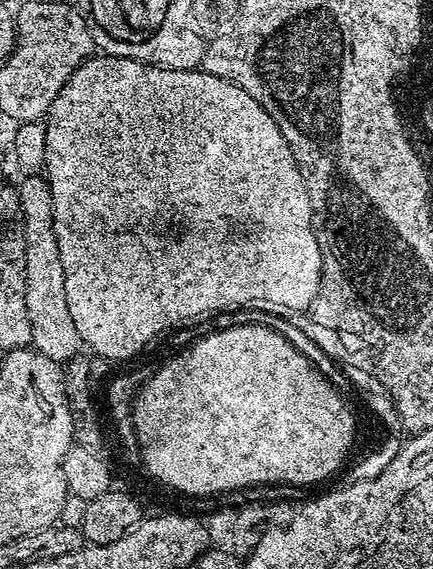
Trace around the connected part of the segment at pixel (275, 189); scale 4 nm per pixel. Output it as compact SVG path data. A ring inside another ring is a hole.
M112 56L86 58L67 84L63 84L44 119L47 148L43 174L51 188L53 227L59 244L59 260L63 260L67 308L71 312L71 320L75 320L75 328L79 328L82 343L88 349L90 346L99 357L114 358L117 362L133 358L172 326L189 322L212 310L225 310L228 306L266 302L269 305L266 307L282 311L308 311L312 307L321 287L322 247L318 231L317 234L313 231L313 198L301 175L301 166L293 155L294 147L287 134L285 138L281 131L282 123L276 117L273 119L264 105L266 103L260 97L247 93L242 86L207 74L201 68L164 70L161 66L148 66L146 62Z

